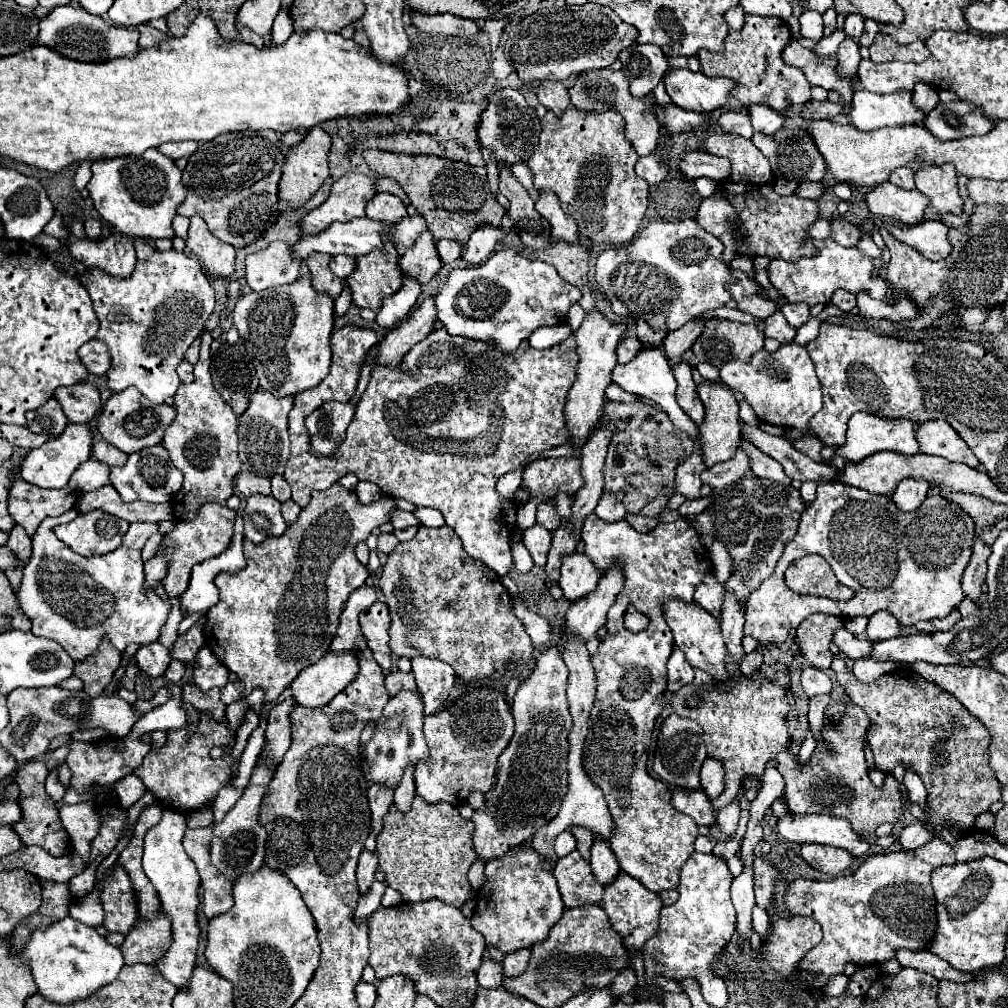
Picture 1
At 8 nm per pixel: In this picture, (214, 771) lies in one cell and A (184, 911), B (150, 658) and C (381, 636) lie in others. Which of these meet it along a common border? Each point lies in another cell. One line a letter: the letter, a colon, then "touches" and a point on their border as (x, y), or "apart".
A: touches (176, 811)
B: apart
C: apart

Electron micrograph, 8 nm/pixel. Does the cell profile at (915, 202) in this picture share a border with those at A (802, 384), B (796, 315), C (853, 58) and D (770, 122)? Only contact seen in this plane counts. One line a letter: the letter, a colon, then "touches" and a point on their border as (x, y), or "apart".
A: apart
B: apart
C: apart
D: apart

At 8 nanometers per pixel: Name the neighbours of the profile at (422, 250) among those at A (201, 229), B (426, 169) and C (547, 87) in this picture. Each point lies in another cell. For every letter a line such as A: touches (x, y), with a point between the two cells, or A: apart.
A: apart
B: touches (431, 234)
C: apart

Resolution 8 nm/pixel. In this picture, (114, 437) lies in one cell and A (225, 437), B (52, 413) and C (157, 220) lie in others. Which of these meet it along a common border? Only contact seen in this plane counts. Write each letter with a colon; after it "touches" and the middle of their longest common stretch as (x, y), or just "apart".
A: touches (171, 423)
B: apart
C: apart

